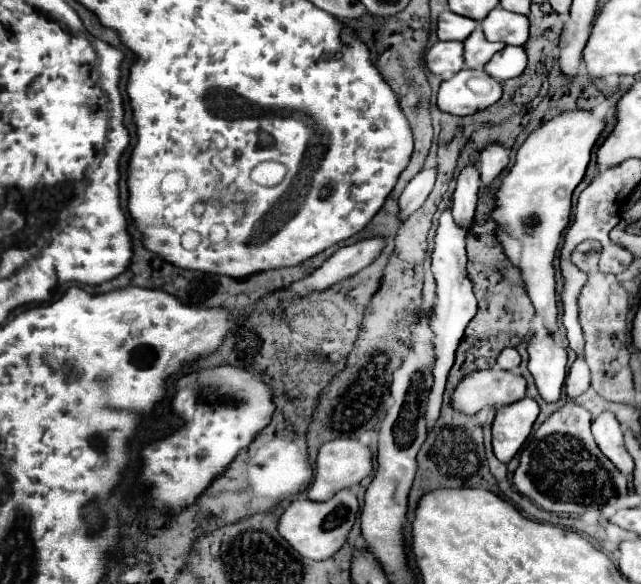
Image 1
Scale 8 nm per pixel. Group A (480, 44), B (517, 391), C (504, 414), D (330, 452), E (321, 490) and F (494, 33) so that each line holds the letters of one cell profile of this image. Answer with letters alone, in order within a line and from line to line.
A
B
C
D E
F

